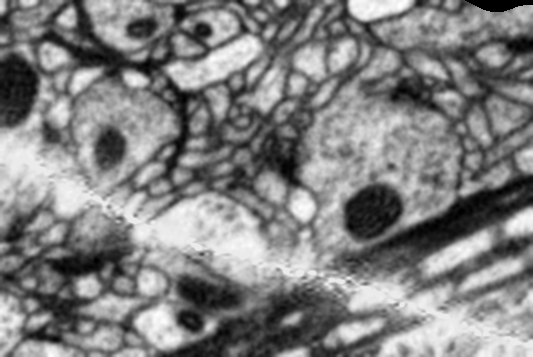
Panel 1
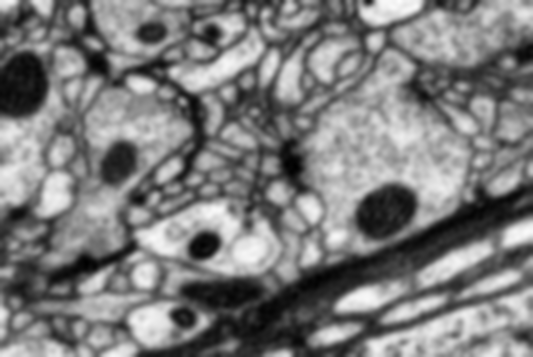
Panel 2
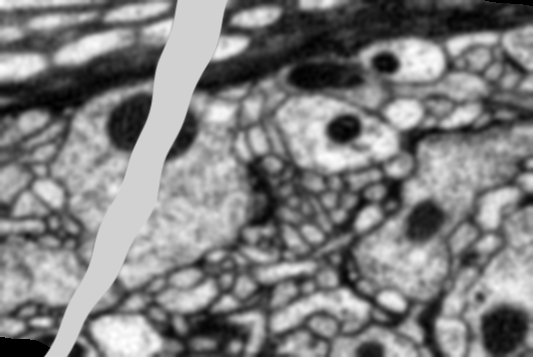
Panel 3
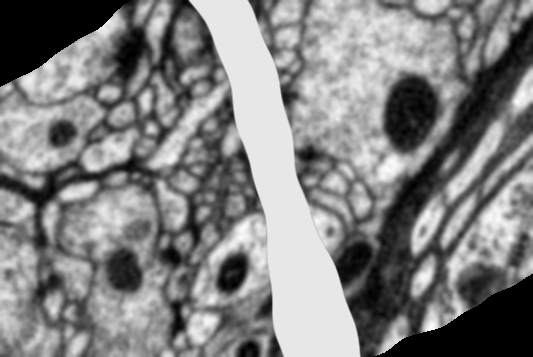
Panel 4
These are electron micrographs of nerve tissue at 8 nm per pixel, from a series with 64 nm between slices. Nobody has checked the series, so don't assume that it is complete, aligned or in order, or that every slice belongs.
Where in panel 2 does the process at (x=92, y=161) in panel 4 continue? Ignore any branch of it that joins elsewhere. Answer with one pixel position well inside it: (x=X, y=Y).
(x=193, y=78)

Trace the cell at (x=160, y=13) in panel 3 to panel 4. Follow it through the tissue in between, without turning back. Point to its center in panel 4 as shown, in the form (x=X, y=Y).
(x=459, y=217)

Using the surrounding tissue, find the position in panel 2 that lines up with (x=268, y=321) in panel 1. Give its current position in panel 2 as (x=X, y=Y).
(x=258, y=318)

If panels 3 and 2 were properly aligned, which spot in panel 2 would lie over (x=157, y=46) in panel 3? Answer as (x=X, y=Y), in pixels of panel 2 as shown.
(x=377, y=283)

